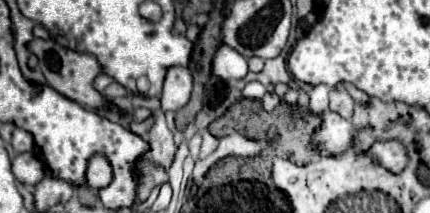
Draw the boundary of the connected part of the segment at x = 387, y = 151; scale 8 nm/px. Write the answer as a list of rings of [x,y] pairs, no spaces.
[[[376,140],[368,154],[372,156],[372,160],[376,164],[380,164],[382,168],[386,168],[388,172],[392,174],[400,174],[406,164],[408,164],[408,154],[406,154],[406,148],[400,140]]]

